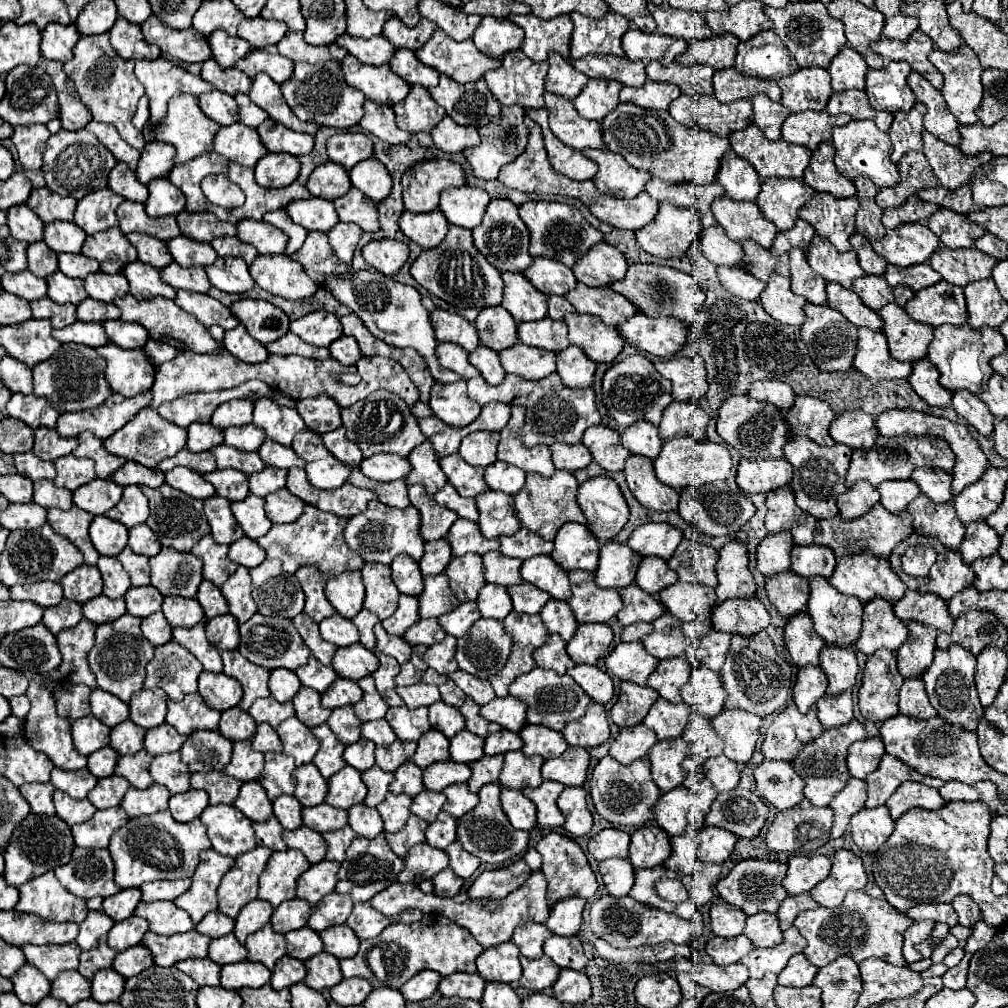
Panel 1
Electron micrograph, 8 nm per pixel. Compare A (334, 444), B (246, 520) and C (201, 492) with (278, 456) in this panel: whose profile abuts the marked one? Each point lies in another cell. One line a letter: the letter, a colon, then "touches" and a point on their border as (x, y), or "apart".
A: apart
B: apart
C: apart

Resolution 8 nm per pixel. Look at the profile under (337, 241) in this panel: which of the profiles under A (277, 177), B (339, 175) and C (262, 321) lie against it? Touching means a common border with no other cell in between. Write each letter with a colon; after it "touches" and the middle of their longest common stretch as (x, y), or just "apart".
A: apart
B: apart
C: apart

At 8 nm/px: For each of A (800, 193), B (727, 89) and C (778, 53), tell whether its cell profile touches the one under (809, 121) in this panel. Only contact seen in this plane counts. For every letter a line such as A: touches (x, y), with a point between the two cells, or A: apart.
A: apart
B: apart
C: apart

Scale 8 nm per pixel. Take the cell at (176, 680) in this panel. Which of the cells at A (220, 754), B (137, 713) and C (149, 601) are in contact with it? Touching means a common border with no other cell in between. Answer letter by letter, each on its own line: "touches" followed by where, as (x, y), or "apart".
A: apart
B: touches (158, 688)
C: apart

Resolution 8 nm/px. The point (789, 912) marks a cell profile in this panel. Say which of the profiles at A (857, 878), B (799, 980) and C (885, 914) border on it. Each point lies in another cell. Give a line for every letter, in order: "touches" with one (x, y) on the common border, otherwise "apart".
A: touches (814, 899)
B: apart
C: touches (802, 911)

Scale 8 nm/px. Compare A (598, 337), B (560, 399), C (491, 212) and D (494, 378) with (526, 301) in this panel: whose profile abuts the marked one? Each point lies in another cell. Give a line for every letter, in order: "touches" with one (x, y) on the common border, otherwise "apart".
A: apart
B: apart
C: touches (512, 271)
D: apart

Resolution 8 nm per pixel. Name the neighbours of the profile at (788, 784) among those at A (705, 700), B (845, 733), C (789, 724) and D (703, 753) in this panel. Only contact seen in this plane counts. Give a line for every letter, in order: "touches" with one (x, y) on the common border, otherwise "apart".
A: apart
B: touches (799, 776)
C: touches (778, 759)
D: apart

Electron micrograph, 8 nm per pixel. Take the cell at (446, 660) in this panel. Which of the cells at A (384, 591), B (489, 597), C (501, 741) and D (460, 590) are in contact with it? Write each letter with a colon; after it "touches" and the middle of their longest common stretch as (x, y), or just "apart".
A: apart
B: apart
C: apart
D: apart

